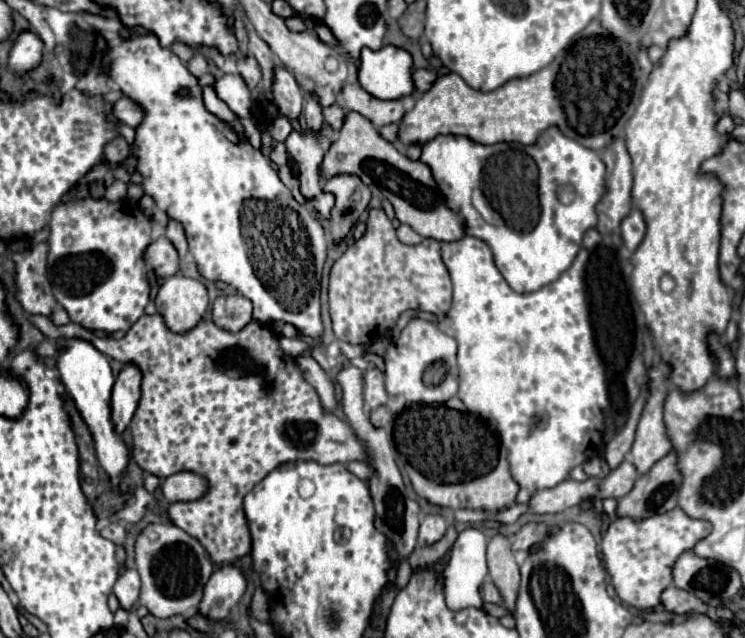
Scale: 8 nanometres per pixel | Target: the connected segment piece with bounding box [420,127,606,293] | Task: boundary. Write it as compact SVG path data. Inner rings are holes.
M556 127L540 133L536 143L528 147L518 143L478 145L468 137L438 135L422 145L420 161L432 169L432 177L436 177L436 185L440 185L448 207L464 217L464 231L482 239L492 249L496 267L508 285L516 289L516 293L532 293L532 289L542 289L544 285L556 281L556 277L560 277L560 273L572 265L576 253L580 251L584 233L596 225L594 207L604 195L606 185L606 165L600 155L588 147L582 147L578 141L564 137ZM474 189L480 189L490 207L498 213L494 217L498 225L484 221L482 215L474 209L470 201Z

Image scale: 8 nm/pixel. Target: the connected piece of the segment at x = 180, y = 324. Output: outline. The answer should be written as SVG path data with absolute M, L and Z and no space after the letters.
M172 275L158 289L154 305L172 333L186 333L202 321L208 309L208 293L196 279Z

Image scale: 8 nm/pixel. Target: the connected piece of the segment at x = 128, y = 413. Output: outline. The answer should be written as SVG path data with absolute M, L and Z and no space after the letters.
M128 363L116 377L110 399L110 413L116 433L122 433L130 425L130 419L140 401L140 379L142 375L132 363Z

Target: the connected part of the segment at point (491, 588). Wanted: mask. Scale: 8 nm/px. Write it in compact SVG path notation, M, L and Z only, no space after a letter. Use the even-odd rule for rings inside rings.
M486 581L484 583L484 589L482 589L482 599L488 601L488 603L502 603L502 597L496 589L496 585L492 581Z

